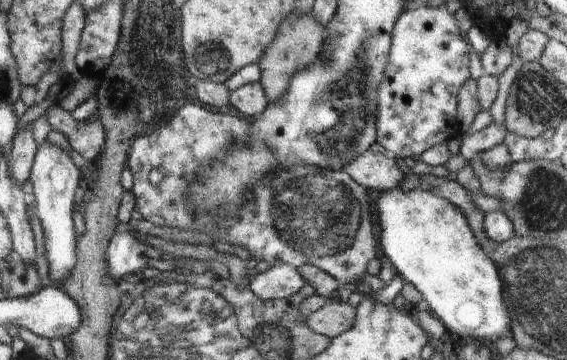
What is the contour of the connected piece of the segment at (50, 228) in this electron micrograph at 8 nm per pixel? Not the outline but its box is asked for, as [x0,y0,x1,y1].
[29,139,80,286]

